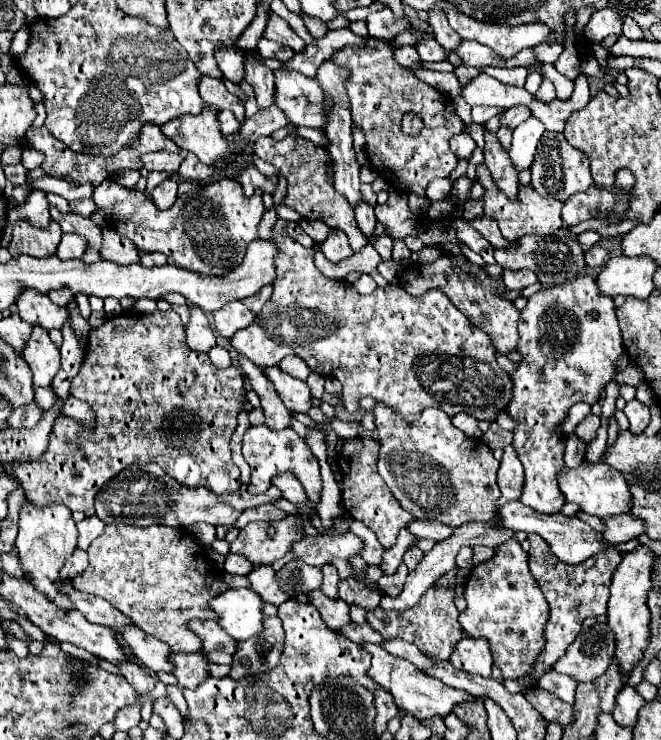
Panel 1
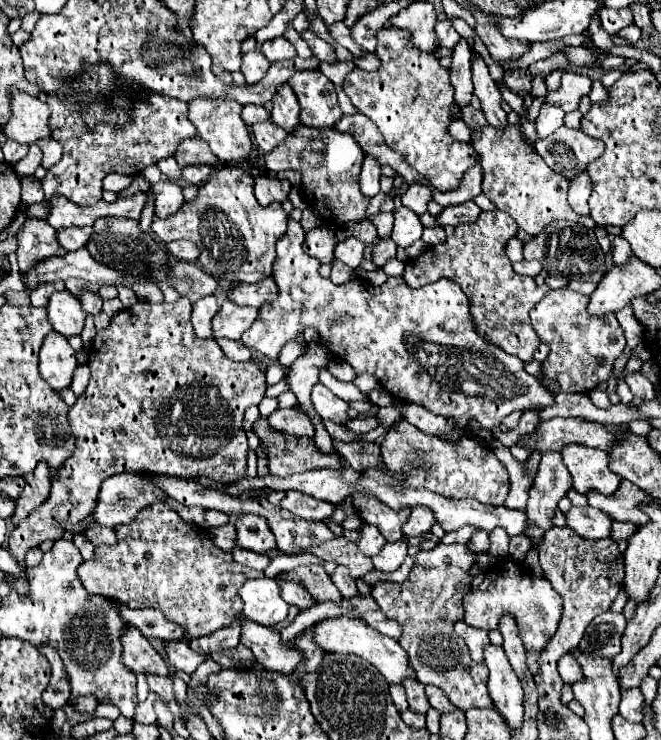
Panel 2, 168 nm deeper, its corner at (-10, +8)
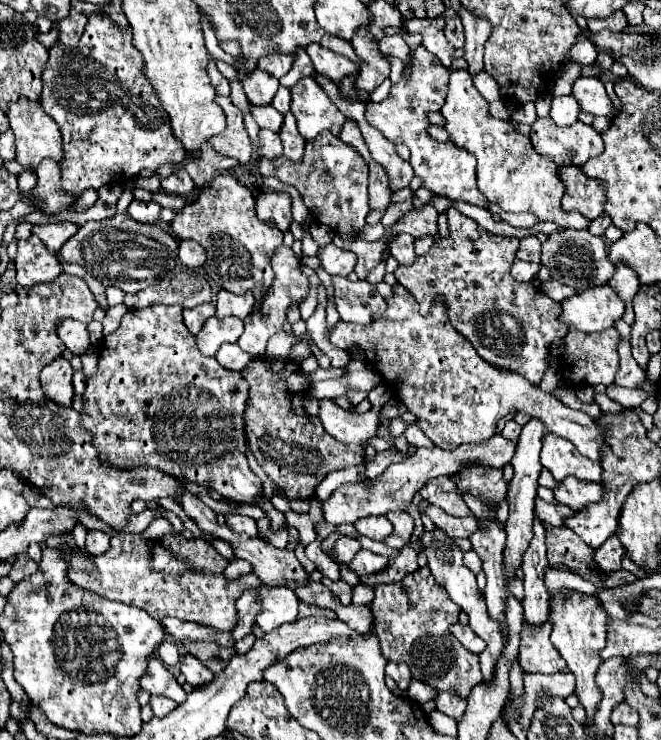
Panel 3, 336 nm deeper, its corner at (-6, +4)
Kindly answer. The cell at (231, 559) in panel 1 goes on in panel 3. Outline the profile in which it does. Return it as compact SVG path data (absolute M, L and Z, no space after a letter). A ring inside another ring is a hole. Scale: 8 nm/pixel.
M234 559L228 563L228 567L224 569L224 577L226 579L238 579L240 575L250 573L250 563L246 563L244 559Z

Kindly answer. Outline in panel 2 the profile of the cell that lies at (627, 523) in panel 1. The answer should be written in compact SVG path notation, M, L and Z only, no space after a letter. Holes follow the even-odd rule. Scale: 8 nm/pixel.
M570 507L566 523L584 539L606 539L612 529L612 519L592 507Z

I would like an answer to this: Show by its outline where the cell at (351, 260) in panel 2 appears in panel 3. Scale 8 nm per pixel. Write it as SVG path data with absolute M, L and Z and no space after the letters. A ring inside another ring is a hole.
M334 243L322 247L318 251L320 261L322 261L322 269L328 271L330 275L342 275L346 277L348 273L354 271L356 265L356 255L352 251L344 251L340 247L336 247Z

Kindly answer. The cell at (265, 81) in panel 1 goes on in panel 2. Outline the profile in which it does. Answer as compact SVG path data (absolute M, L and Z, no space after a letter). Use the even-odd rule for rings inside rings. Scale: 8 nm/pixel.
M280 87L278 95L274 95L272 99L274 109L272 109L272 119L276 125L280 125L282 129L286 129L286 133L294 133L296 127L300 125L300 105L298 99L294 95L294 91L290 91L290 87Z

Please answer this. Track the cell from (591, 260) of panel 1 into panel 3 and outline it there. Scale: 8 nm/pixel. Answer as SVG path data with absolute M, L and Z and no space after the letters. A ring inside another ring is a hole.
M600 215L600 217L596 217L596 219L592 221L592 225L590 225L592 235L602 237L602 235L604 235L604 231L606 231L606 227L608 227L610 223L612 223L612 221L610 221L610 217L608 217L608 215Z

